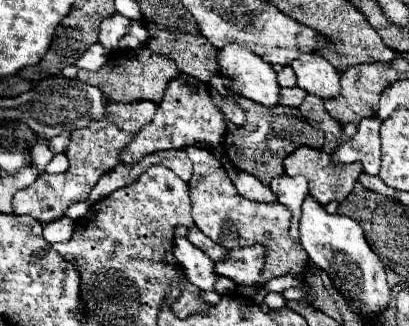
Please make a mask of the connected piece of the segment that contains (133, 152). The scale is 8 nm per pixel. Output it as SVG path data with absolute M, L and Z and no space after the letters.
M180 73L168 83L164 91L164 99L158 103L154 121L144 125L144 129L140 129L140 133L136 133L136 137L122 149L120 163L124 163L126 167L132 167L144 155L150 155L162 149L184 149L188 145L194 145L196 141L202 145L208 145L210 149L218 149L222 147L224 133L226 133L226 123L210 99L208 85L196 77L188 77Z

